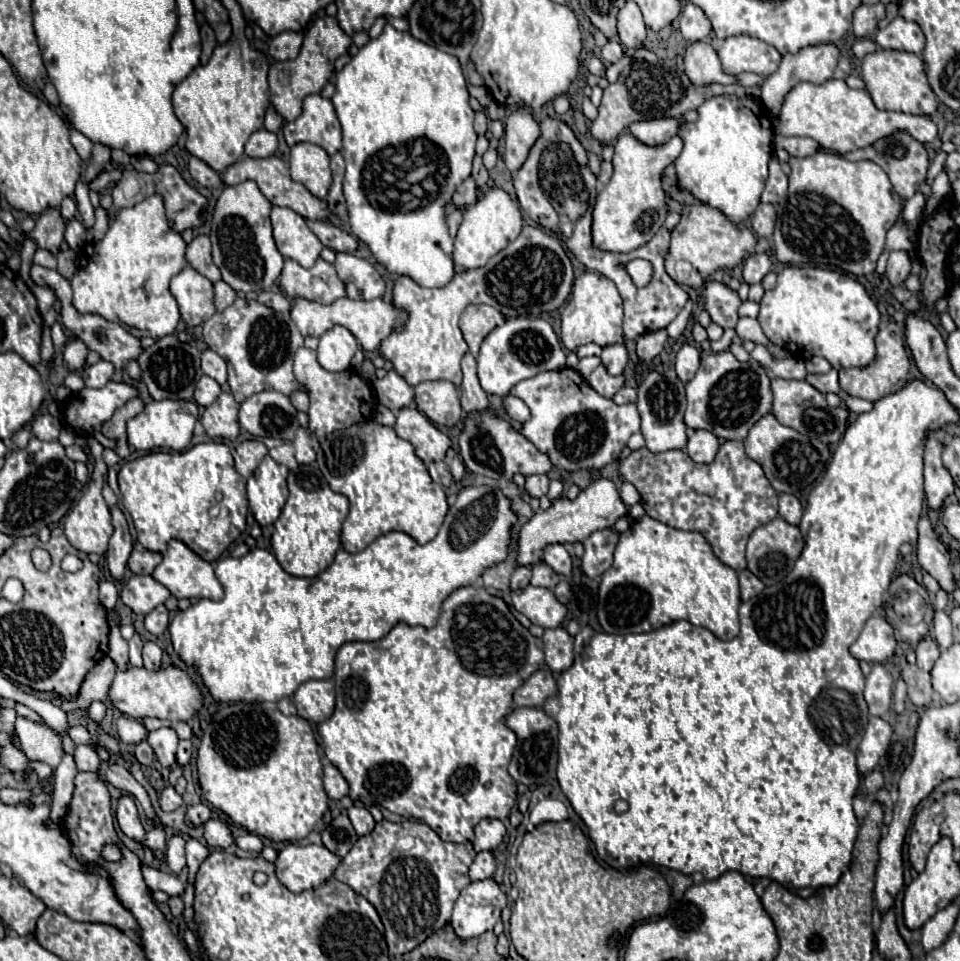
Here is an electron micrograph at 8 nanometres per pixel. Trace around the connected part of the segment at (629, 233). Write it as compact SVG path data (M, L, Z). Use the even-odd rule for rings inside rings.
M622 134L614 144L614 174L610 182L598 192L592 212L592 244L598 250L626 254L644 246L666 218L666 194L662 190L664 168L678 158L682 140L670 138L664 146L650 148L630 134Z

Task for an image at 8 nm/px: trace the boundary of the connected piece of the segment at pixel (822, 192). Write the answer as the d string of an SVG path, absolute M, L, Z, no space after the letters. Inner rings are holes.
M822 150L806 158L790 158L788 164L792 168L790 186L786 198L778 206L778 220L774 230L776 258L782 264L830 268L854 276L872 274L876 260L884 250L886 232L902 214L902 198L894 192L886 172L870 160L850 162L840 156L824 154Z

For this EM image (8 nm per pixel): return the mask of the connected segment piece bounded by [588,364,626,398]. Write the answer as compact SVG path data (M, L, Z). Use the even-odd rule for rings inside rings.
M602 364L588 376L588 384L590 384L600 396L604 396L604 398L612 398L614 392L618 392L618 390L624 386L624 380L626 380L624 374L620 374L620 376L610 376Z

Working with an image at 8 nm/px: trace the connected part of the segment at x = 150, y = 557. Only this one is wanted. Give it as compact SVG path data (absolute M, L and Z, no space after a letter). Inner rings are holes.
M134 550L130 560L128 560L128 568L134 574L152 574L154 568L162 562L162 554L158 552L150 552L150 550Z

